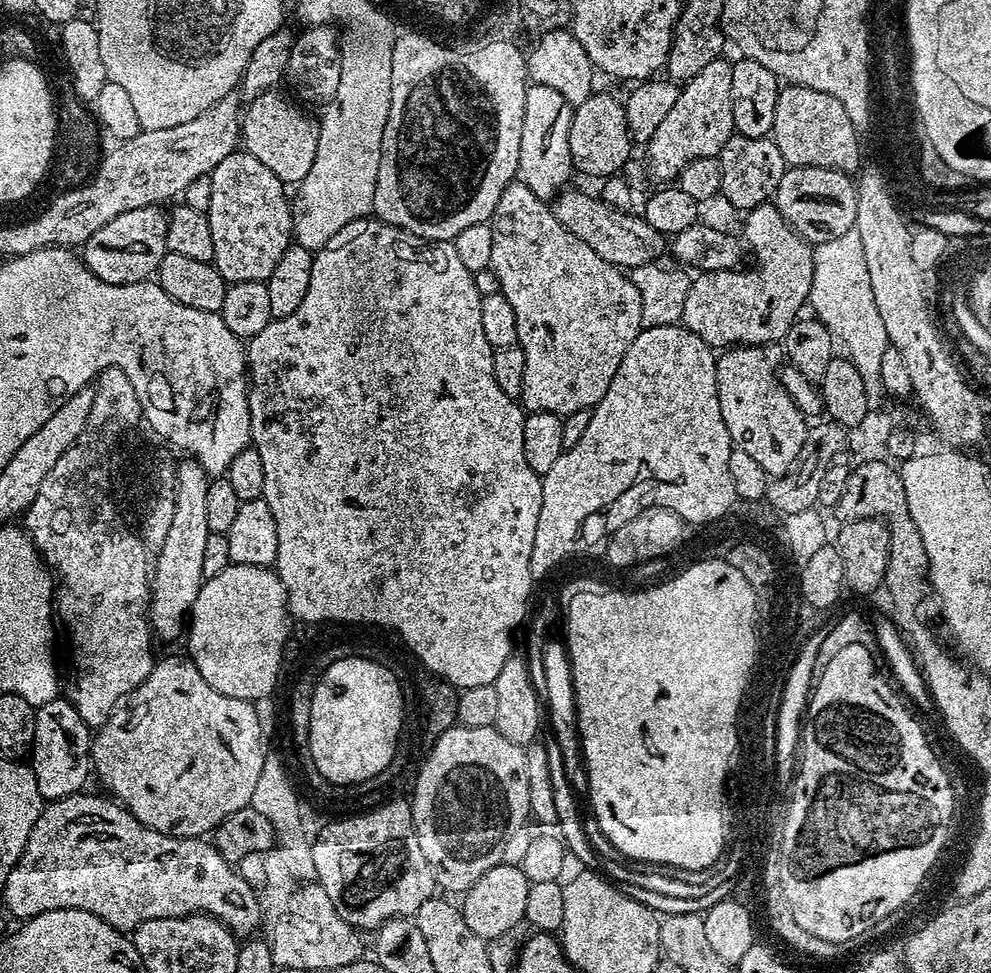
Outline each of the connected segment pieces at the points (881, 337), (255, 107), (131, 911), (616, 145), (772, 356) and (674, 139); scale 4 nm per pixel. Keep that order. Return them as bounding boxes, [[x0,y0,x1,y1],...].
[[808,230,890,402],[242,91,322,186],[2,794,256,938],[570,91,634,178],[716,346,809,478],[646,58,736,182]]

